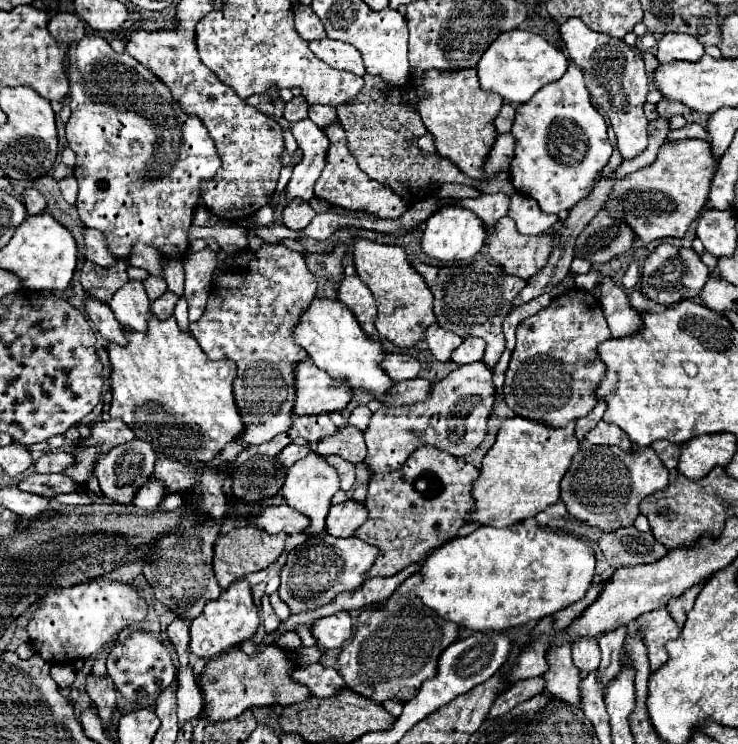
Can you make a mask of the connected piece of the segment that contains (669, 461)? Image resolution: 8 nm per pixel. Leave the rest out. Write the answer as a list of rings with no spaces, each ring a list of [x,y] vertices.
[[[656,441],[656,443],[652,443],[652,449],[656,449],[656,455],[662,459],[662,463],[668,469],[676,469],[678,455],[680,455],[678,445],[670,445],[670,441]]]

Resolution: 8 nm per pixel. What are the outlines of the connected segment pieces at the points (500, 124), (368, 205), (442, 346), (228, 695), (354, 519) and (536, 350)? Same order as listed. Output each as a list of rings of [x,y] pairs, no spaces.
[[[504,103],[502,109],[500,109],[500,113],[498,113],[498,117],[496,117],[496,121],[494,121],[496,131],[498,133],[508,133],[512,129],[512,121],[514,121],[514,107],[508,105],[508,103]]]
[[[334,123],[330,127],[324,129],[328,139],[330,139],[330,147],[328,147],[328,163],[322,171],[322,175],[316,181],[314,193],[318,199],[324,199],[332,205],[340,205],[346,209],[364,209],[368,213],[374,213],[378,217],[386,217],[386,219],[398,219],[402,217],[402,213],[406,213],[408,201],[398,197],[398,193],[394,193],[390,187],[366,177],[366,173],[362,173],[362,169],[358,169],[358,163],[354,161],[354,155],[348,151],[346,145],[346,135],[340,123]]]
[[[438,323],[426,329],[426,343],[438,361],[450,361],[450,353],[462,343],[462,337],[442,329]]]
[[[268,645],[252,655],[238,647],[230,649],[230,653],[222,653],[222,657],[214,657],[214,661],[208,661],[206,669],[200,675],[200,687],[204,689],[206,699],[204,715],[210,721],[226,721],[252,707],[286,707],[292,703],[308,701],[312,697],[312,691],[292,679],[296,667],[296,651],[286,651],[278,645]]]
[[[354,499],[332,505],[326,517],[326,531],[334,537],[350,537],[366,521],[366,505]]]
[[[572,287],[552,299],[552,303],[532,317],[526,317],[516,329],[516,347],[506,371],[506,403],[526,419],[558,427],[588,415],[594,405],[594,389],[606,375],[606,365],[598,357],[598,345],[610,339],[600,301],[586,289]]]

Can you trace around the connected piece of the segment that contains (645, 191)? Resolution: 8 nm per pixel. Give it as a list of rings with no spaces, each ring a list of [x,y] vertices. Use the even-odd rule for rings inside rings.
[[[684,139],[676,143],[664,143],[656,161],[640,169],[626,179],[620,179],[606,209],[612,217],[622,217],[634,229],[636,237],[648,245],[654,239],[684,237],[690,223],[704,211],[710,195],[710,183],[718,169],[718,161],[712,155],[712,145],[702,139]]]

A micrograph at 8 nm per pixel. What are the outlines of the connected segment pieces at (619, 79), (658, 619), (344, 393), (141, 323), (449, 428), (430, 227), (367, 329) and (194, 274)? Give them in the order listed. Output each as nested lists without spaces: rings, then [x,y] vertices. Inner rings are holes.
[[[570,19],[560,25],[562,41],[568,49],[570,59],[578,65],[586,79],[586,89],[594,97],[600,109],[606,109],[610,125],[618,139],[618,151],[624,159],[632,159],[640,155],[648,145],[648,119],[642,111],[648,93],[648,75],[644,69],[644,61],[628,47],[622,39],[608,37],[604,33],[596,33],[586,27],[580,19]]]
[[[666,607],[650,611],[642,617],[636,619],[636,633],[642,637],[646,649],[648,649],[648,659],[650,659],[650,669],[656,671],[662,663],[666,663],[666,649],[664,643],[668,639],[676,639],[680,635],[680,627],[672,619],[670,611]]]
[[[310,359],[300,361],[294,367],[294,413],[296,415],[318,415],[340,411],[350,401],[350,387],[342,379],[330,377],[318,369]]]
[[[128,281],[114,293],[108,305],[122,327],[140,333],[146,331],[150,317],[150,299],[144,291],[142,281]]]
[[[484,361],[470,363],[452,371],[446,379],[434,383],[430,397],[424,403],[386,407],[380,405],[372,413],[370,425],[364,431],[368,457],[366,465],[372,473],[390,473],[404,465],[404,461],[420,445],[432,445],[454,457],[470,455],[486,437],[488,421],[492,417],[496,387],[492,383],[492,369]]]
[[[442,207],[438,209],[428,221],[426,229],[422,233],[422,251],[442,263],[452,263],[452,261],[466,261],[472,259],[484,245],[486,241],[486,229],[482,219],[478,219],[472,211],[462,209],[462,207]]]
[[[350,275],[350,277],[342,279],[342,285],[338,289],[338,299],[354,313],[354,317],[358,319],[364,333],[374,335],[374,331],[376,331],[376,327],[374,327],[376,303],[374,303],[370,289],[358,275]]]
[[[204,249],[200,253],[190,253],[184,261],[186,271],[186,283],[184,283],[184,299],[188,301],[190,321],[196,321],[206,307],[206,301],[210,297],[210,277],[212,267],[216,263],[216,253],[210,249]]]

